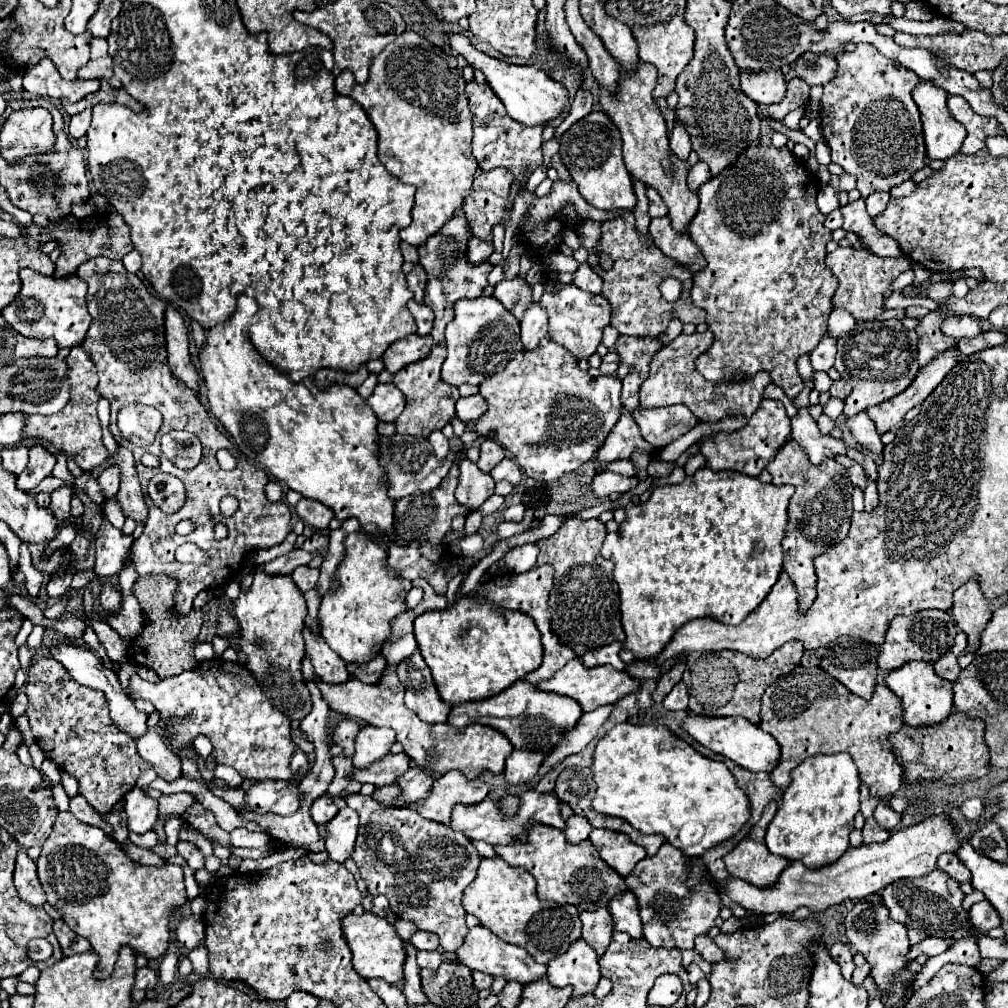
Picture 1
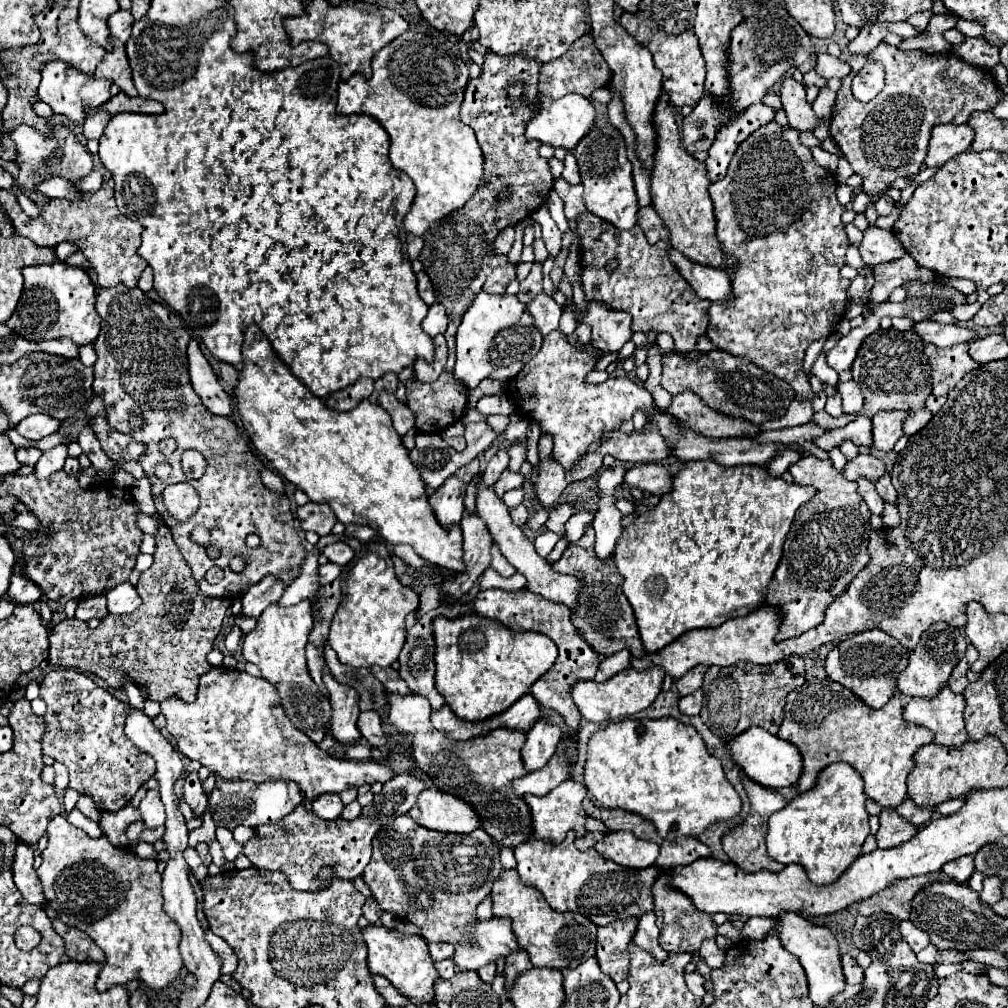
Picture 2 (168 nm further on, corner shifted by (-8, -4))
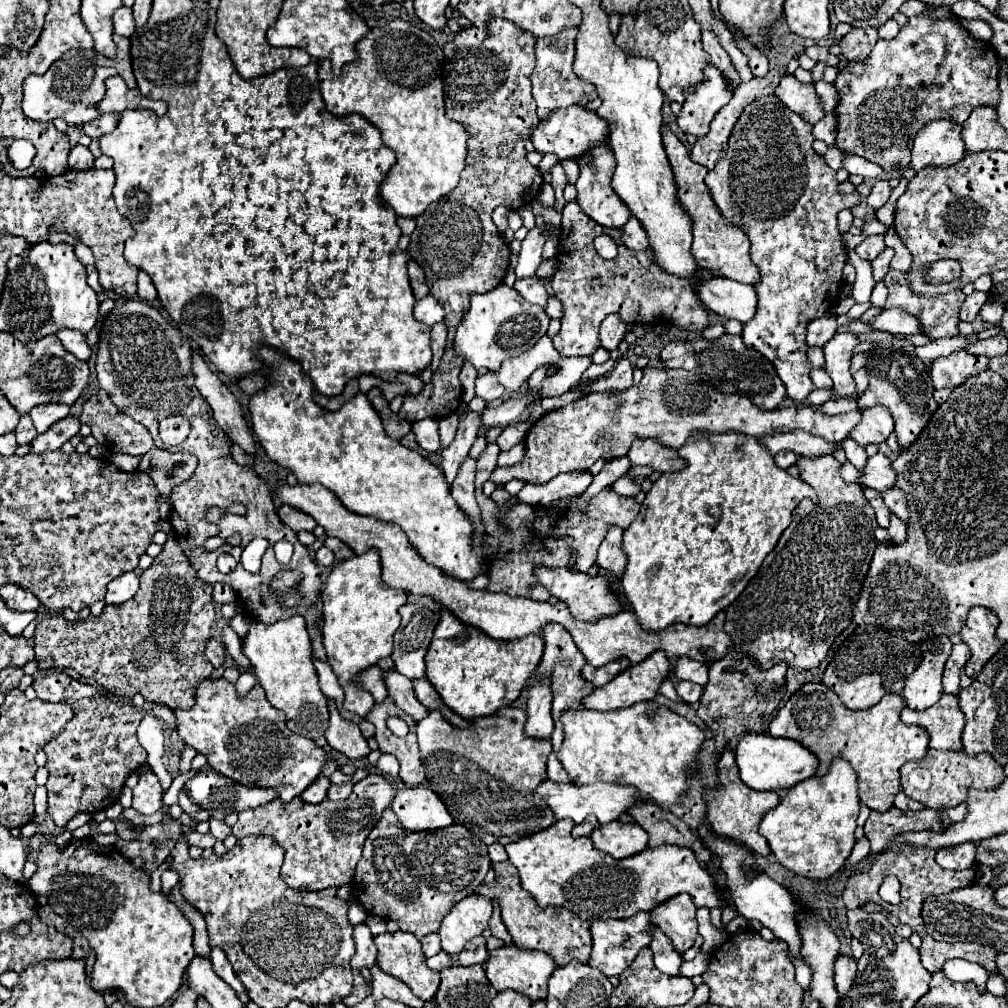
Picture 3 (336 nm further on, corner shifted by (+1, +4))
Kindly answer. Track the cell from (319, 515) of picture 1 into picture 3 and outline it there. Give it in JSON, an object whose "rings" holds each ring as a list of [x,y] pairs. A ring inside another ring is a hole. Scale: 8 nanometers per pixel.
{"rings":[[[283,504],[281,508],[279,508],[279,516],[281,516],[281,522],[285,524],[285,526],[289,526],[291,530],[313,530],[315,526],[317,526],[317,522],[309,516],[309,514],[305,514],[305,512],[301,512],[301,510],[297,510],[297,508],[291,508],[289,504]]]}

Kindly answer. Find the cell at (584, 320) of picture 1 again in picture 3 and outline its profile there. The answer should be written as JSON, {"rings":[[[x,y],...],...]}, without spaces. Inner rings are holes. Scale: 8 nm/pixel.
{"rings":[[[609,314],[599,326],[599,340],[605,350],[615,350],[627,332],[627,324],[619,318],[619,314]]]}

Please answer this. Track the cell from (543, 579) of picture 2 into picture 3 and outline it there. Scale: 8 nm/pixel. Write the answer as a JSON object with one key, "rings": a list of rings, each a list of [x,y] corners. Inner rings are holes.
{"rings":[[[537,568],[537,580],[539,584],[543,584],[543,588],[555,596],[557,600],[561,600],[563,604],[567,604],[569,612],[573,612],[573,616],[577,620],[599,620],[603,616],[611,616],[611,614],[617,614],[621,606],[619,604],[619,598],[611,592],[609,588],[609,582],[601,576],[589,576],[589,574],[583,574],[583,572],[569,572],[569,568]]]}

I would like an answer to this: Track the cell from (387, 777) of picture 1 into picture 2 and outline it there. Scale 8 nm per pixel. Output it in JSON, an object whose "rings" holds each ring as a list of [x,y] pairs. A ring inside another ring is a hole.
{"rings":[[[212,668],[202,676],[194,704],[182,704],[178,698],[162,702],[162,714],[168,720],[168,734],[176,740],[178,752],[198,760],[210,772],[224,780],[292,780],[300,786],[304,798],[316,798],[328,792],[342,792],[352,786],[386,782],[394,774],[388,764],[374,760],[340,760],[320,750],[284,714],[276,688],[246,672],[230,668]]]}

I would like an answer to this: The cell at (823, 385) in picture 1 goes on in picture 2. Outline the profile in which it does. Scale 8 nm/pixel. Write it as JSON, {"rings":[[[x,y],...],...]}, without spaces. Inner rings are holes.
{"rings":[[[820,354],[820,356],[816,358],[816,362],[812,364],[812,374],[818,376],[818,378],[820,378],[822,382],[826,382],[826,384],[832,384],[832,386],[838,384],[838,372],[832,370],[832,368],[826,364],[826,354]]]}

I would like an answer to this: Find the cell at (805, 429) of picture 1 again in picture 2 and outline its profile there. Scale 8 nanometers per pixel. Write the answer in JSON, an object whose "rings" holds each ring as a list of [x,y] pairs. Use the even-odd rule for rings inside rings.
{"rings":[[[860,454],[856,460],[848,460],[846,472],[844,472],[844,476],[846,476],[848,480],[866,478],[866,480],[870,480],[870,482],[880,480],[884,474],[886,474],[884,462],[880,462],[880,460],[874,458],[874,456],[862,456],[862,454]]]}

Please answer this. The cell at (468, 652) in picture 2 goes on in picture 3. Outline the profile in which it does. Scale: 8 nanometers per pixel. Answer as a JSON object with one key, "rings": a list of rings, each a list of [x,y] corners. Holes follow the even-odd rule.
{"rings":[[[443,608],[425,656],[427,678],[451,710],[465,720],[475,720],[495,714],[521,694],[543,656],[543,646],[543,638],[533,634],[511,642],[493,640],[479,628],[463,624],[451,610]]]}

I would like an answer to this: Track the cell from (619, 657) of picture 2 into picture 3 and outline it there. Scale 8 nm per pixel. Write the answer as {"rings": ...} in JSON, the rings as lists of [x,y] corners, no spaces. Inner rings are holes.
{"rings":[[[625,658],[611,660],[609,664],[605,664],[605,666],[601,666],[601,668],[593,668],[593,666],[585,664],[585,668],[583,668],[583,678],[587,678],[589,682],[593,682],[595,686],[603,686],[603,684],[607,684],[613,676],[617,676],[619,672],[623,672],[623,670],[629,668],[629,666],[631,666],[631,664],[629,664],[629,660],[625,660]]]}

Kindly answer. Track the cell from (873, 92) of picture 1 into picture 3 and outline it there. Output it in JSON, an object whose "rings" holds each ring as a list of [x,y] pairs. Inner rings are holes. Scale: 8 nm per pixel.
{"rings":[[[913,16],[893,40],[879,40],[865,64],[847,62],[839,70],[835,88],[839,92],[839,104],[835,108],[835,146],[879,164],[885,172],[901,172],[909,168],[913,138],[925,122],[949,118],[963,124],[975,106],[997,106],[1001,98],[997,54],[991,44],[975,40],[957,22],[933,20],[929,16]]]}

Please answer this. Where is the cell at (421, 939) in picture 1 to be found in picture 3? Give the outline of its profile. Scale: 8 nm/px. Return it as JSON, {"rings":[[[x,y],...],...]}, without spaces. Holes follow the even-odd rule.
{"rings":[[[427,934],[425,938],[421,938],[421,944],[423,944],[423,954],[427,958],[441,952],[441,938],[437,934]]]}

